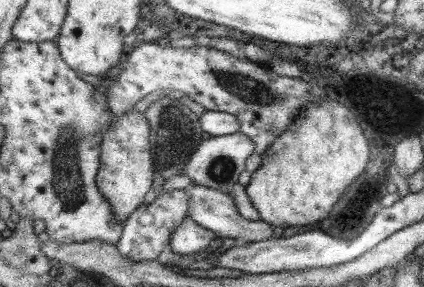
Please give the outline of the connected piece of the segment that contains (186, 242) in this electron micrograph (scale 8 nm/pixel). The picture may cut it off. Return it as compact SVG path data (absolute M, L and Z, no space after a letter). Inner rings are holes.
M190 217L171 234L170 250L176 254L186 256L198 251L214 250L220 243L224 243L220 236L211 230L202 228Z

